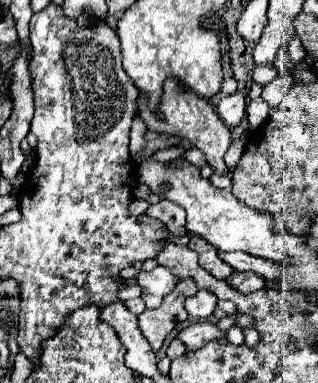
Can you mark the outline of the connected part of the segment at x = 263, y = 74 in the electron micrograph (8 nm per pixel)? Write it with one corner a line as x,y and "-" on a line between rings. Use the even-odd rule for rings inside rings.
269,64
255,65
253,80
260,85
266,85
273,80
277,75
277,71
274,66

